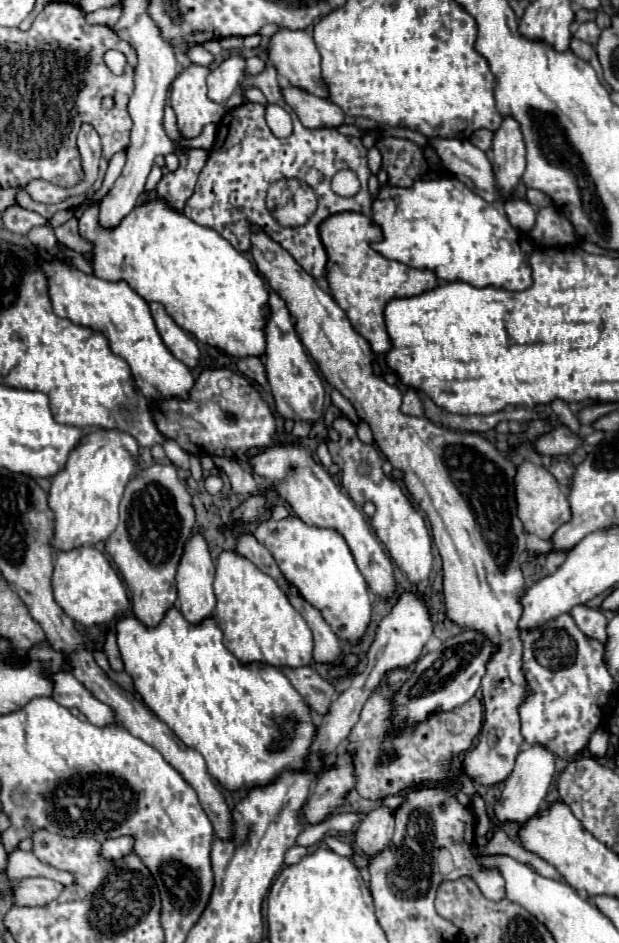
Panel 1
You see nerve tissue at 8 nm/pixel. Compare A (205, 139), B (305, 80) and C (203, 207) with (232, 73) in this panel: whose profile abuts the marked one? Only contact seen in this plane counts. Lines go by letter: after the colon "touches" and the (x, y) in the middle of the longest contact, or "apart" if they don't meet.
A: apart
B: apart
C: touches (241, 80)

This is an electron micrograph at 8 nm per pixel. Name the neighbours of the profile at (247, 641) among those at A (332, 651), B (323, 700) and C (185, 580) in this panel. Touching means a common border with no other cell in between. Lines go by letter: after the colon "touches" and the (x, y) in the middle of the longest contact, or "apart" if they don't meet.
A: touches (305, 623)
B: touches (295, 667)
C: touches (214, 591)

